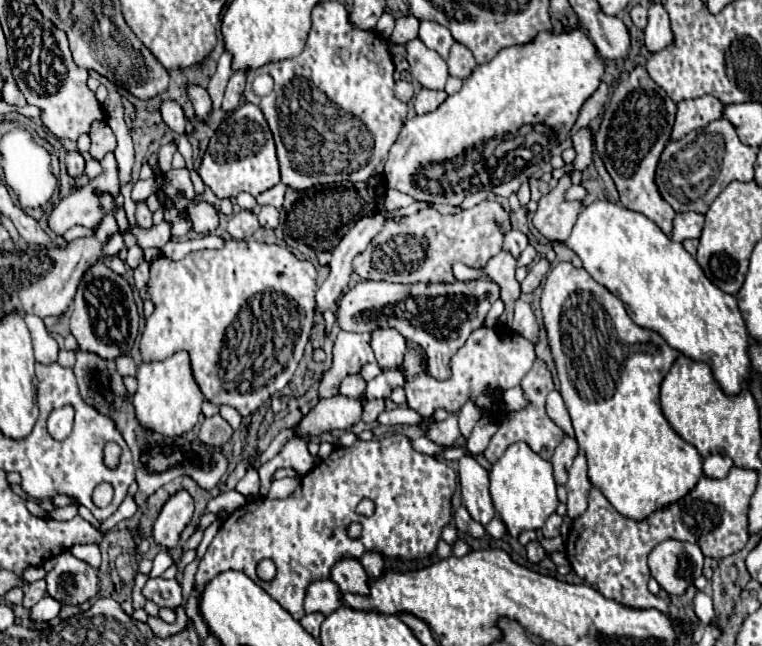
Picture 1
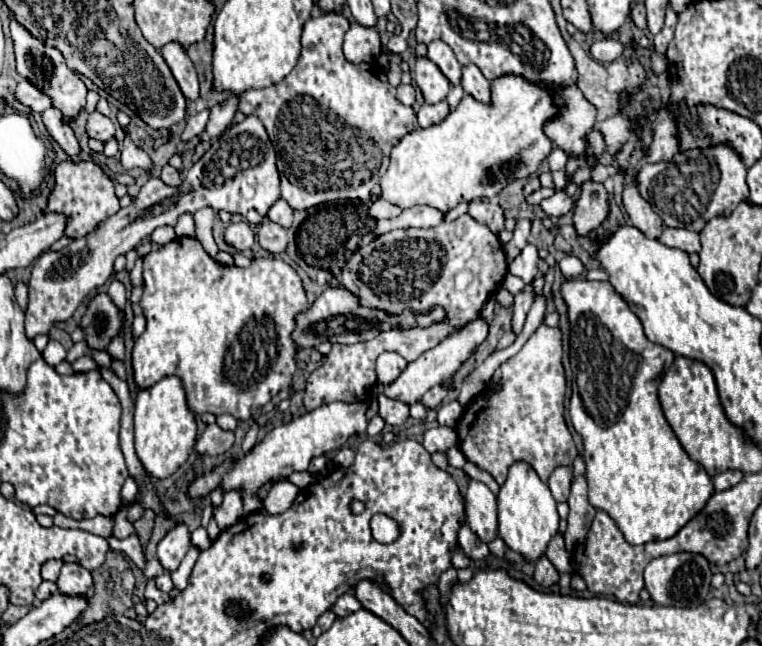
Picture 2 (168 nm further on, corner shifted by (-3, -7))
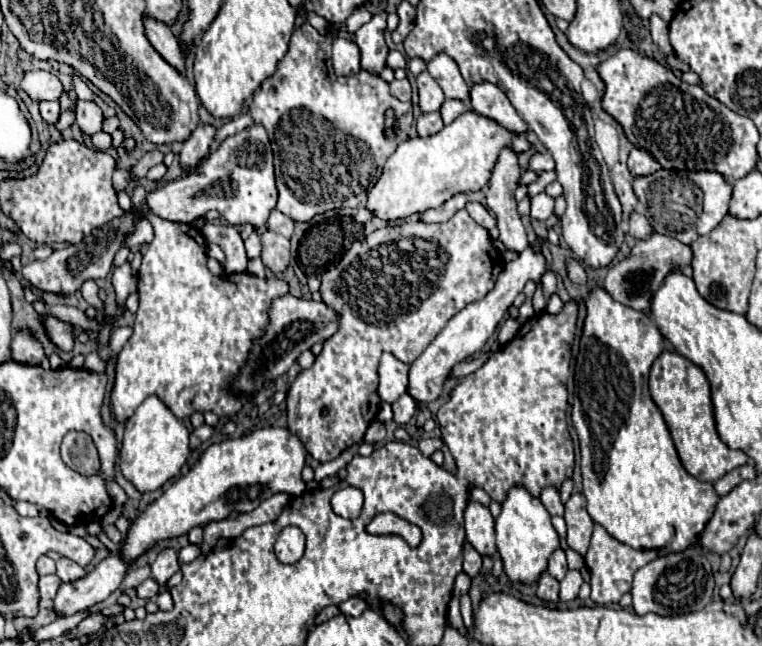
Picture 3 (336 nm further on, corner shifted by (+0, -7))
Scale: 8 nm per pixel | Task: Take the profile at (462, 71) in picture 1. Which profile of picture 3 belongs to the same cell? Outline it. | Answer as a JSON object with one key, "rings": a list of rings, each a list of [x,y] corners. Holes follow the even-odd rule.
{"rings":[[[489,82],[475,84],[471,88],[471,106],[477,114],[499,122],[505,130],[511,130],[513,134],[531,132],[527,122],[517,114],[517,110],[511,106],[509,98],[495,84],[489,84]]]}

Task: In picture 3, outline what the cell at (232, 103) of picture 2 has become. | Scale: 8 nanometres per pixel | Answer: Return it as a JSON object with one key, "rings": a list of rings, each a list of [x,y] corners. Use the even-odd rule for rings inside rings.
{"rings":[[[201,124],[191,134],[191,138],[183,144],[183,150],[179,152],[179,164],[181,164],[183,170],[191,170],[201,162],[201,158],[209,150],[209,144],[211,144],[213,136],[215,136],[215,128],[213,126],[205,126],[205,124]]]}

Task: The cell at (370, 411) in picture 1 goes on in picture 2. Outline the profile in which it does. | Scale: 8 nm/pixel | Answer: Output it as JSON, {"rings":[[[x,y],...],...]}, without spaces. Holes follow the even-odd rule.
{"rings":[[[383,393],[378,397],[378,405],[378,414],[388,425],[402,425],[404,420],[410,416],[408,404],[400,402],[399,400],[390,399]]]}

